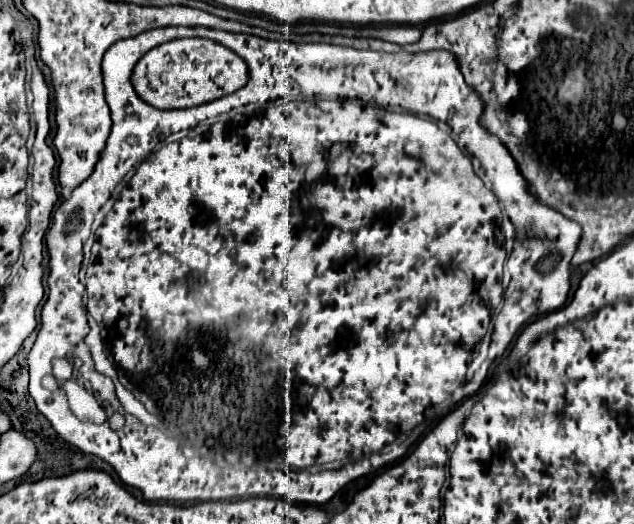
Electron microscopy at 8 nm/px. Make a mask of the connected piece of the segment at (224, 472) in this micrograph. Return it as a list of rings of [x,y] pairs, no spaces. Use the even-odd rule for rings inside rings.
[[[165,26],[165,28],[153,28],[153,30],[147,30],[147,32],[141,32],[141,34],[137,34],[137,36],[135,36],[135,38],[125,38],[125,40],[119,40],[119,42],[115,42],[115,44],[113,44],[113,46],[111,46],[111,48],[109,48],[109,50],[107,50],[107,52],[105,52],[105,56],[103,56],[103,84],[105,84],[105,96],[107,96],[107,104],[109,104],[109,110],[111,110],[111,120],[113,120],[113,128],[111,128],[111,134],[109,134],[109,138],[107,138],[107,144],[105,144],[105,148],[103,148],[103,152],[101,152],[101,154],[99,154],[99,160],[97,160],[97,164],[95,164],[95,168],[93,168],[93,174],[91,174],[91,176],[89,176],[89,178],[87,178],[87,180],[85,180],[85,182],[81,182],[81,184],[79,184],[79,186],[77,186],[77,188],[75,188],[75,190],[73,190],[73,192],[71,192],[71,196],[69,196],[69,198],[67,198],[67,200],[65,200],[65,202],[63,202],[63,204],[61,204],[61,206],[59,206],[59,208],[57,208],[57,210],[55,210],[55,214],[53,214],[53,224],[51,224],[51,228],[49,228],[49,232],[47,232],[47,236],[45,236],[45,242],[47,242],[47,256],[49,256],[49,262],[47,262],[47,268],[49,268],[49,278],[47,278],[47,284],[49,284],[49,298],[47,298],[47,302],[45,302],[45,306],[43,306],[43,310],[41,310],[41,330],[39,330],[39,336],[37,336],[37,340],[35,340],[35,344],[33,344],[33,348],[31,348],[31,352],[29,352],[29,394],[31,394],[31,398],[33,398],[33,400],[35,400],[35,404],[37,404],[37,408],[39,408],[39,412],[41,412],[41,414],[43,414],[43,416],[45,416],[45,418],[47,418],[47,420],[49,420],[49,422],[51,422],[51,426],[53,426],[53,428],[55,428],[55,432],[57,432],[57,434],[59,434],[59,436],[61,436],[61,438],[63,438],[63,440],[65,440],[65,442],[69,442],[69,444],[73,444],[73,446],[77,446],[77,448],[81,448],[81,450],[83,450],[83,452],[87,452],[87,454],[95,454],[95,456],[99,456],[99,458],[101,458],[101,460],[105,460],[105,462],[109,462],[109,464],[111,464],[111,466],[113,466],[113,468],[115,468],[115,472],[117,472],[117,474],[119,474],[119,478],[121,478],[121,480],[123,480],[123,482],[125,482],[125,485],[127,485],[127,486],[133,486],[133,488],[137,488],[137,490],[141,490],[141,494],[143,494],[143,498],[145,498],[145,500],[146,500],[146,501],[149,501],[149,502],[155,502],[155,501],[156,501],[156,502],[158,502],[158,501],[159,501],[159,502],[169,502],[169,503],[170,503],[170,502],[173,502],[173,503],[175,503],[175,502],[176,502],[176,503],[187,503],[187,502],[207,502],[207,500],[233,500],[233,498],[247,498],[247,496],[273,496],[273,498],[285,498],[285,500],[289,500],[289,502],[295,502],[295,504],[325,504],[325,502],[329,502],[329,500],[331,500],[331,498],[333,498],[333,496],[335,496],[335,494],[337,494],[337,492],[339,492],[339,490],[341,490],[341,488],[343,488],[343,486],[345,486],[345,484],[349,484],[349,482],[351,482],[351,480],[355,480],[355,478],[359,478],[359,476],[363,476],[363,474],[369,474],[369,472],[375,472],[375,470],[379,470],[379,468],[385,468],[385,466],[389,466],[389,464],[391,464],[391,462],[395,462],[395,460],[399,460],[399,458],[401,458],[401,456],[399,456],[399,454],[401,454],[401,452],[403,452],[403,454],[405,454],[405,452],[407,452],[407,446],[411,446],[411,444],[415,444],[415,440],[419,440],[419,438],[421,438],[421,436],[423,436],[423,434],[425,434],[425,430],[417,430],[417,428],[421,428],[421,426],[425,426],[425,420],[427,420],[427,422],[429,422],[429,420],[431,420],[431,416],[435,416],[435,412],[437,412],[437,410],[439,410],[439,406],[441,406],[441,404],[443,404],[443,402],[445,402],[445,400],[449,400],[449,398],[451,398],[451,396],[453,396],[453,392],[455,392],[455,390],[457,390],[457,388],[459,388],[459,390],[457,390],[457,392],[455,392],[455,400],[457,400],[457,402],[459,402],[459,400],[463,400],[463,398],[467,398],[467,397],[469,397],[469,396],[472,396],[472,395],[473,395],[473,394],[475,394],[475,393],[477,393],[477,392],[478,392],[478,391],[479,391],[479,388],[481,388],[481,384],[483,384],[483,380],[485,380],[485,376],[487,376],[487,368],[489,368],[489,366],[491,366],[491,362],[494,362],[494,361],[495,361],[495,360],[496,360],[496,359],[498,359],[498,358],[501,358],[501,357],[502,357],[502,356],[503,356],[503,355],[504,355],[504,353],[505,353],[505,350],[507,350],[507,348],[508,348],[508,346],[509,346],[509,345],[510,345],[510,344],[511,344],[511,340],[513,340],[513,336],[515,336],[515,332],[517,332],[517,330],[519,330],[519,328],[521,328],[521,326],[523,326],[523,324],[525,324],[525,322],[529,322],[529,320],[531,320],[531,318],[537,318],[537,316],[543,316],[543,314],[549,314],[549,312],[553,312],[553,310],[557,310],[557,308],[561,308],[561,306],[563,306],[563,304],[565,304],[565,300],[567,300],[567,294],[569,294],[569,286],[571,286],[571,282],[569,282],[569,278],[571,278],[571,272],[569,272],[569,262],[571,262],[571,258],[573,258],[573,254],[575,254],[575,250],[577,250],[577,244],[579,244],[579,240],[581,240],[581,232],[583,232],[583,230],[581,230],[581,226],[579,226],[579,224],[577,224],[577,222],[573,222],[573,220],[567,220],[567,218],[565,218],[565,216],[561,216],[561,214],[559,214],[559,212],[557,212],[557,210],[553,210],[553,208],[547,208],[547,206],[543,206],[543,204],[541,204],[541,202],[539,202],[539,200],[537,200],[537,198],[535,198],[535,196],[533,196],[533,194],[531,194],[531,192],[529,192],[529,182],[527,182],[527,180],[525,180],[525,178],[523,178],[523,174],[521,174],[521,170],[519,170],[519,166],[517,166],[517,162],[515,162],[515,160],[513,160],[513,156],[511,156],[511,154],[509,154],[509,150],[507,150],[507,146],[505,146],[505,144],[503,144],[503,142],[501,142],[501,140],[499,140],[499,138],[497,138],[497,136],[495,136],[495,134],[491,134],[491,132],[487,132],[487,130],[485,130],[485,128],[483,128],[483,126],[481,126],[481,124],[479,124],[479,118],[481,118],[481,114],[483,114],[483,106],[485,106],[485,102],[483,102],[483,100],[481,100],[481,96],[479,96],[479,92],[475,92],[475,88],[473,88],[473,86],[469,86],[469,84],[467,84],[467,82],[465,82],[465,78],[463,78],[463,74],[461,74],[461,70],[459,70],[459,64],[457,64],[457,58],[455,58],[455,54],[451,54],[451,52],[447,52],[447,50],[429,50],[429,52],[417,52],[417,54],[413,54],[413,52],[407,52],[407,50],[399,50],[399,52],[391,52],[391,54],[389,54],[389,52],[375,52],[375,50],[357,50],[357,48],[349,48],[349,46],[337,46],[337,44],[325,44],[325,42],[287,42],[287,40],[265,40],[265,38],[259,38],[259,36],[251,36],[251,34],[233,34],[233,32],[225,32],[225,30],[215,30],[215,28],[203,28],[203,26],[201,26],[201,28],[199,28],[199,26]],[[187,36],[197,36],[197,38],[209,38],[209,40],[213,40],[213,42],[219,42],[219,44],[223,44],[223,46],[227,46],[227,48],[229,48],[229,50],[233,50],[233,52],[235,52],[235,54],[237,54],[237,56],[241,56],[241,58],[243,58],[243,60],[245,60],[245,62],[247,62],[247,68],[249,68],[249,82],[247,82],[247,84],[245,84],[245,86],[243,86],[243,88],[239,88],[239,90],[237,90],[237,92],[233,92],[233,94],[229,94],[229,96],[223,96],[223,98],[217,98],[217,100],[213,100],[213,102],[207,102],[207,104],[203,104],[203,106],[195,106],[195,108],[185,108],[185,110],[157,110],[157,108],[153,108],[153,106],[151,106],[151,104],[147,104],[147,102],[145,102],[145,100],[141,100],[141,98],[139,98],[139,94],[137,94],[137,92],[135,92],[135,88],[133,88],[133,84],[131,84],[131,72],[133,72],[133,68],[135,68],[135,64],[137,64],[137,62],[139,62],[139,60],[141,60],[141,56],[143,56],[143,54],[145,54],[145,52],[149,52],[149,50],[151,50],[151,48],[155,48],[155,46],[159,46],[159,44],[163,44],[163,42],[169,42],[169,40],[175,40],[175,38],[187,38]],[[259,110],[261,110],[261,111],[262,111],[262,112],[263,112],[263,113],[264,113],[264,114],[266,114],[266,115],[267,115],[267,116],[259,116],[259,120],[221,120],[221,118],[219,118],[219,116],[221,116],[221,114],[227,114],[227,113],[228,113],[228,114],[231,114],[231,113],[232,113],[232,112],[235,112],[235,114],[238,114],[238,115],[239,115],[239,114],[240,114],[240,115],[241,115],[241,114],[242,114],[242,115],[243,115],[243,116],[244,116],[244,118],[245,118],[245,117],[246,117],[246,118],[248,118],[248,119],[249,119],[249,118],[252,118],[252,117],[253,117],[253,116],[255,116],[255,114],[256,114],[256,112],[257,112],[257,111],[259,111]],[[447,124],[449,124],[449,126],[451,126],[451,130],[453,130],[453,132],[455,132],[455,134],[457,134],[457,138],[461,138],[461,142],[463,142],[463,146],[465,146],[465,150],[467,150],[467,152],[469,152],[469,154],[471,154],[471,156],[475,156],[475,158],[477,158],[477,160],[479,160],[479,162],[481,162],[481,166],[483,166],[483,170],[485,170],[485,178],[487,178],[487,180],[489,180],[489,182],[491,182],[491,188],[493,188],[493,192],[495,192],[495,194],[493,194],[493,192],[489,192],[489,190],[487,190],[487,188],[485,188],[485,184],[483,184],[483,182],[481,182],[481,178],[479,178],[479,176],[477,176],[477,174],[475,174],[475,172],[473,172],[473,166],[471,166],[471,160],[469,160],[469,158],[467,158],[467,156],[465,156],[465,154],[463,154],[463,152],[461,152],[461,150],[459,150],[459,146],[457,146],[457,142],[453,142],[453,144],[451,144],[451,142],[449,142],[449,140],[447,140],[447,138],[449,138],[449,136],[447,136],[447,132],[451,132],[451,130],[450,130],[450,127],[449,127],[449,126],[448,126],[448,125],[447,125]],[[129,136],[135,136],[135,138],[137,138],[137,144],[129,144],[129,142],[127,142],[127,138],[129,138]],[[125,176],[127,176],[127,180],[125,180],[125,182],[123,182],[123,188],[121,188],[121,192],[119,192],[119,196],[117,196],[117,198],[115,198],[115,202],[113,202],[113,206],[111,206],[111,210],[109,210],[109,212],[107,212],[107,216],[105,216],[105,220],[103,220],[103,224],[101,224],[101,226],[99,226],[99,228],[97,228],[97,234],[95,234],[95,244],[94,244],[94,231],[93,231],[93,233],[92,233],[92,234],[91,234],[91,224],[93,224],[93,220],[95,220],[95,214],[97,214],[97,212],[99,212],[99,210],[101,210],[101,208],[103,208],[103,206],[105,206],[105,202],[107,202],[107,200],[109,200],[109,198],[111,198],[111,194],[113,194],[113,190],[115,190],[115,186],[117,186],[117,184],[119,184],[119,182],[121,182],[121,180],[123,180],[123,178],[125,178]],[[86,270],[87,270],[87,280],[85,280],[85,286],[83,286],[83,284],[81,284],[81,282],[80,282],[80,280],[79,280],[79,278],[80,278],[80,279],[85,279],[85,272],[86,272]],[[85,288],[87,288],[87,296],[89,296],[89,302],[87,302],[87,308],[89,308],[89,314],[91,314],[91,316],[93,316],[93,318],[95,318],[95,320],[94,320],[94,319],[92,319],[92,318],[90,318],[90,320],[89,320],[89,322],[88,322],[88,318],[87,318],[87,313],[86,313],[86,310],[85,310],[85,307],[84,307],[84,305],[83,305],[83,302],[81,302],[81,296],[83,296],[83,290],[85,290]],[[83,342],[87,342],[87,345],[86,345],[86,344],[85,344],[85,346],[89,346],[89,349],[88,349],[88,347],[87,347],[87,348],[85,348],[85,352],[89,352],[89,350],[91,350],[91,355],[90,355],[90,352],[89,352],[89,358],[91,358],[91,356],[93,356],[93,362],[95,362],[95,370],[97,370],[97,372],[101,372],[101,374],[105,374],[105,376],[109,376],[109,377],[107,377],[107,378],[113,378],[113,384],[115,384],[115,394],[117,394],[117,398],[119,398],[119,402],[121,402],[121,404],[123,404],[123,408],[125,408],[125,412],[127,412],[127,414],[131,414],[131,416],[135,416],[135,418],[137,418],[137,420],[141,420],[141,422],[143,422],[143,424],[145,424],[145,426],[131,426],[131,424],[127,424],[127,426],[123,426],[123,428],[119,428],[119,430],[111,430],[111,428],[91,428],[91,424],[89,424],[89,420],[81,420],[81,418],[77,418],[77,416],[75,416],[75,414],[73,414],[73,412],[71,412],[71,408],[69,408],[69,402],[67,402],[67,396],[65,396],[65,392],[63,392],[63,390],[61,390],[61,388],[57,388],[57,390],[53,390],[53,392],[51,392],[51,390],[47,390],[47,388],[43,388],[43,384],[41,384],[41,380],[43,380],[43,376],[49,376],[49,374],[51,374],[51,372],[53,372],[53,360],[57,360],[57,358],[65,358],[65,356],[67,356],[67,354],[69,354],[69,352],[75,352],[75,350],[77,350],[77,348],[79,348],[79,346],[81,346],[81,344],[83,344]],[[103,346],[105,346],[105,348],[107,348],[107,356],[109,356],[109,358],[111,358],[111,360],[113,360],[113,366],[115,366],[115,368],[117,368],[117,370],[119,370],[119,380],[117,380],[117,372],[115,372],[115,368],[111,368],[111,362],[109,362],[109,360],[107,360],[107,356],[105,356],[105,352],[103,352]],[[195,352],[203,352],[203,356],[207,356],[207,358],[209,358],[209,360],[203,360],[203,364],[199,364],[199,370],[191,370],[191,360],[195,360]],[[233,366],[235,366],[235,368],[239,368],[239,374],[233,374]],[[189,420],[203,420],[203,448],[200,448],[200,449],[197,449],[197,450],[195,450],[195,452],[193,452],[193,450],[191,450],[191,448],[183,448],[183,446],[181,446],[181,444],[179,444],[179,442],[177,442],[177,440],[175,440],[175,438],[171,438],[171,436],[169,436],[169,434],[167,434],[167,432],[165,432],[165,428],[164,428],[164,429],[163,429],[163,424],[161,424],[161,422],[185,422],[185,424],[187,424],[187,422],[189,422]],[[399,438],[407,438],[407,442],[403,442],[403,444],[405,444],[405,450],[385,450],[385,448],[391,448],[391,446],[393,446],[393,444],[395,444],[395,442],[399,442]],[[335,462],[343,462],[343,466],[339,466],[339,468],[335,468],[335,470],[327,470],[327,468],[329,468],[329,466],[331,466],[331,464],[335,464]]]

